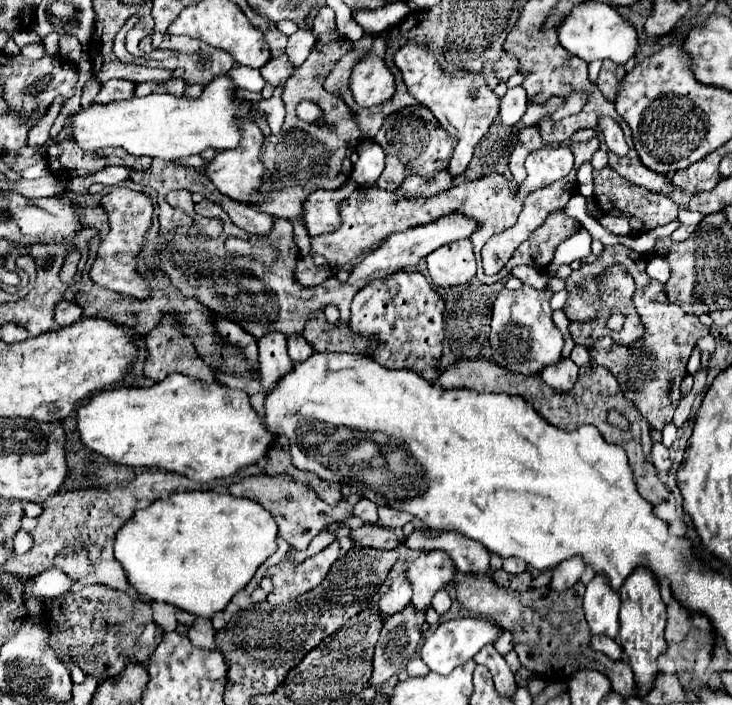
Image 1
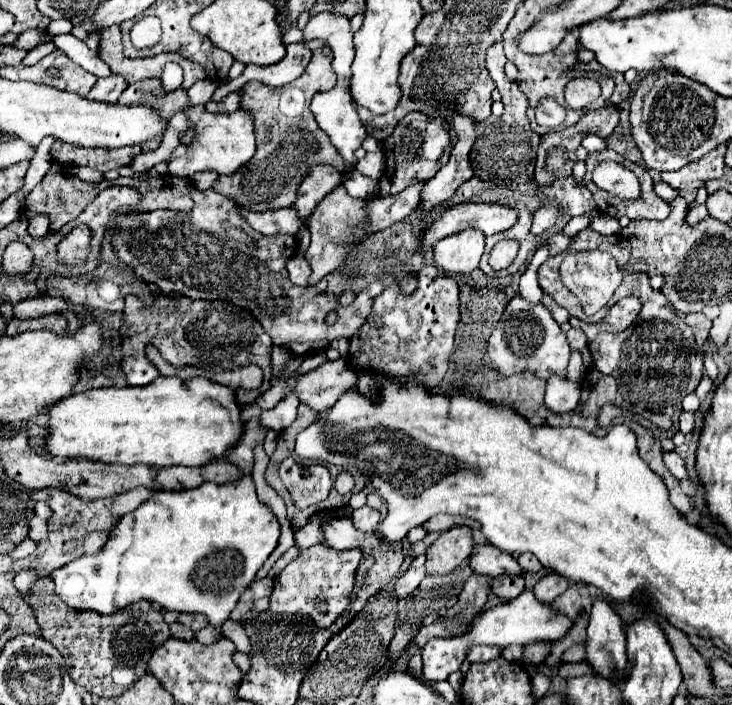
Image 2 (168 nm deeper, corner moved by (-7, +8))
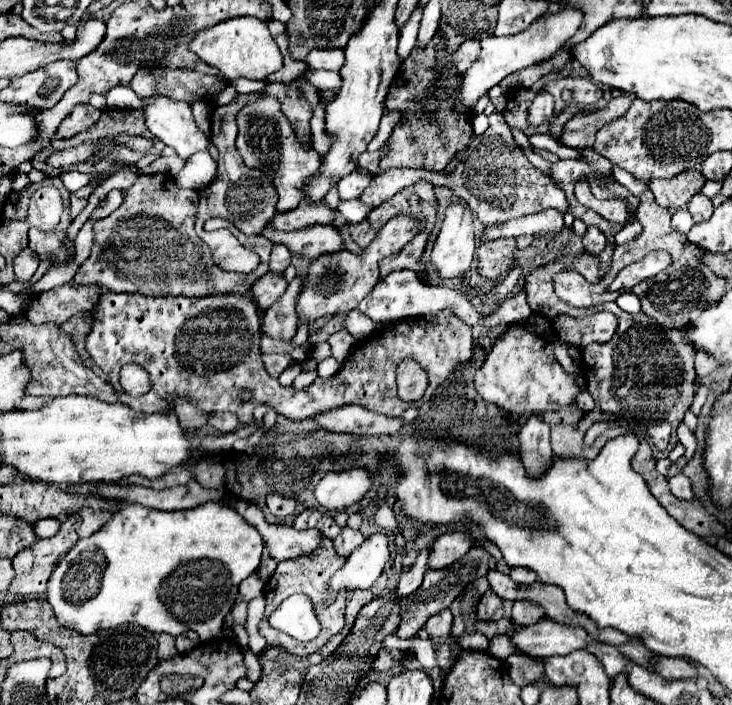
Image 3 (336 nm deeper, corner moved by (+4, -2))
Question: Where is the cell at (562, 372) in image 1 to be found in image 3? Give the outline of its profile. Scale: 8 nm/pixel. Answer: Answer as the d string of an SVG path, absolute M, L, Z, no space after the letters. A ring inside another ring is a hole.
M531 414L519 432L519 454L531 476L539 476L551 464L551 446L549 446L551 424L545 422L539 414Z

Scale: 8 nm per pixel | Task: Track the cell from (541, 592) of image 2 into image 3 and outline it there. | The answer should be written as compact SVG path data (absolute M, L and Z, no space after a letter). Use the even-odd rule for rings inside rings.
M521 600L521 602L515 602L511 618L513 618L513 624L533 624L543 616L545 616L545 610L541 608L541 604L531 600Z

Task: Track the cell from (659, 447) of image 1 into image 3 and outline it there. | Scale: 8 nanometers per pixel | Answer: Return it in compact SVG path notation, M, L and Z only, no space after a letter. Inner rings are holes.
M677 474L677 476L669 478L669 490L681 500L693 500L691 482L689 482L689 478L685 474Z

